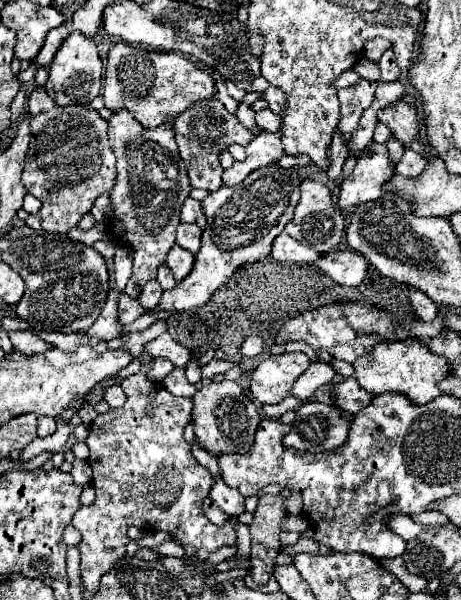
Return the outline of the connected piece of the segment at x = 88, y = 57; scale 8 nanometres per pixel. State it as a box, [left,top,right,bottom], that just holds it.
[46,33,102,107]

